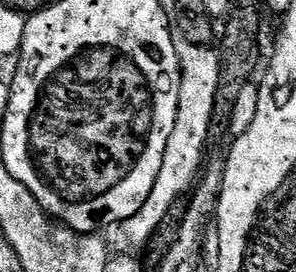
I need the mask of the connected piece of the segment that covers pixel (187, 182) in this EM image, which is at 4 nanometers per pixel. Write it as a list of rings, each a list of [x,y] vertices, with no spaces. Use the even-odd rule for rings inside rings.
[[[178,37],[176,43],[177,59],[181,65],[181,83],[175,132],[171,132],[171,140],[163,156],[163,168],[159,168],[159,180],[155,180],[155,188],[151,188],[147,204],[143,204],[143,208],[139,208],[139,212],[135,212],[135,216],[131,216],[123,224],[125,238],[133,246],[147,245],[152,240],[153,233],[160,228],[161,221],[168,216],[169,209],[176,204],[177,197],[190,193],[203,168],[203,159],[206,157],[205,145],[210,145],[211,142],[209,130],[214,125],[213,109],[215,92],[219,88],[221,59],[218,51],[209,46],[196,46],[182,37]]]

